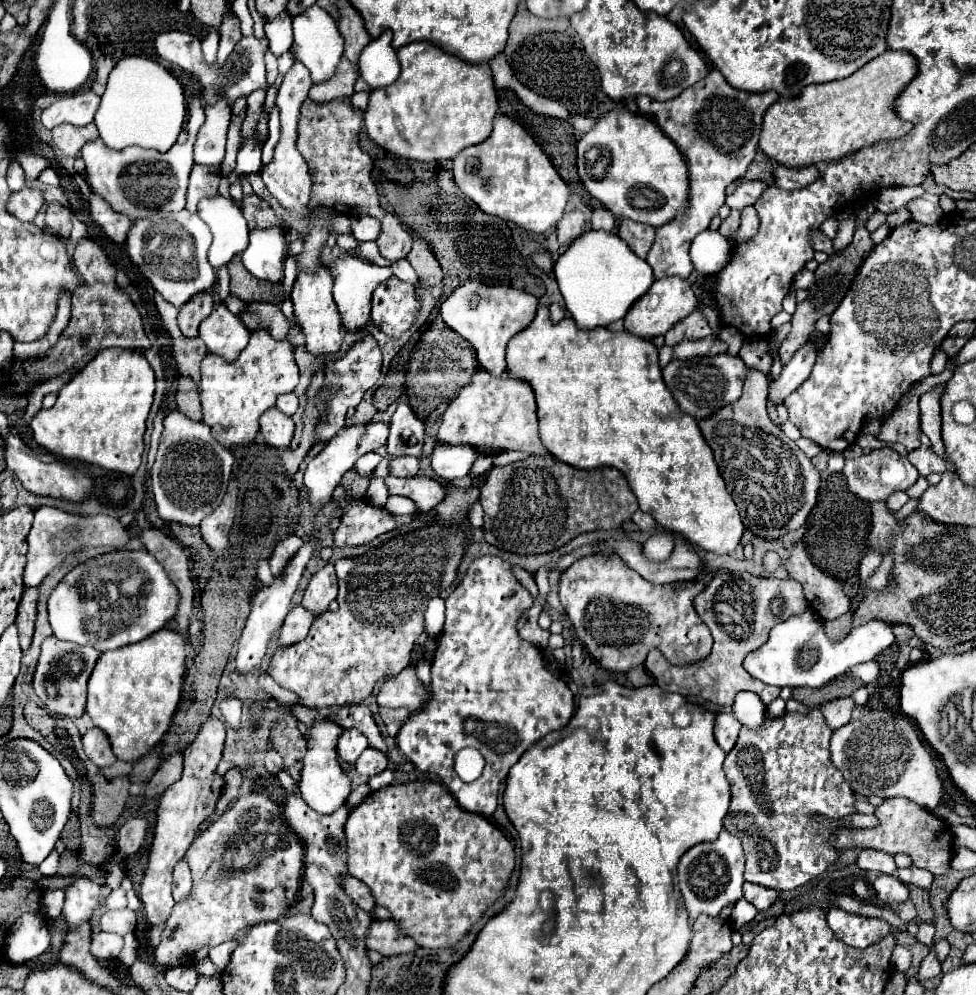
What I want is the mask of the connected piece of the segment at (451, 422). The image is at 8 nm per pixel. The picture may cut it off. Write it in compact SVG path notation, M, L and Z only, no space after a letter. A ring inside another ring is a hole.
M479 369L471 383L463 387L459 397L449 403L447 411L443 413L443 425L439 427L437 439L451 445L469 443L487 455L503 449L547 455L537 435L535 409L535 393L529 383L509 375L509 371L497 377L485 369Z

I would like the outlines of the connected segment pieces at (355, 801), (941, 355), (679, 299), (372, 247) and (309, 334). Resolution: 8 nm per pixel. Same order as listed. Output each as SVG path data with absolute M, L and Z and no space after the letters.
M363 783L363 785L355 787L355 789L351 791L349 799L347 799L347 803L351 805L351 809L353 809L353 807L357 807L357 805L359 805L367 795L369 795L369 791L371 791L371 789L369 789L369 785L367 785L367 783Z
M937 349L937 351L933 353L933 359L931 359L930 363L931 374L939 374L943 372L945 367L947 367L947 361L949 361L947 354Z
M663 277L657 279L649 291L639 297L631 309L625 315L625 331L643 337L643 339L653 339L657 335L665 335L677 321L685 319L689 313L693 313L697 307L697 297L693 293L693 289L689 287L689 283L681 277Z
M357 241L357 247L353 251L355 251L357 257L361 257L365 261L373 261L373 263L377 263L379 266L387 267L391 263L379 255L379 249L377 249L377 243L375 241L373 243L369 243L369 241Z
M319 265L315 271L299 271L291 291L291 301L295 307L297 325L305 333L307 351L313 355L337 353L343 341L343 325L341 325L341 315L333 301L333 275L329 267Z

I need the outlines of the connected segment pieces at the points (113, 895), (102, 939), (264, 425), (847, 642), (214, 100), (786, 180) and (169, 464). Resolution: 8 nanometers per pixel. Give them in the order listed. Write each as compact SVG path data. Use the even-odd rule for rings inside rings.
M118 888L113 890L104 901L106 910L121 909L127 906L126 891Z
M95 933L91 939L91 953L97 959L113 959L123 947L123 937L117 933Z
M271 407L261 415L261 435L267 445L287 447L293 439L293 431L295 431L295 423L277 407Z
M807 607L799 615L791 615L787 621L777 623L769 639L757 649L751 651L743 667L753 675L755 679L775 685L775 687L821 687L829 683L831 679L847 673L853 665L875 659L883 649L887 649L895 641L895 635L891 631L889 623L883 621L867 621L859 627L855 627L851 633L845 635L841 641L831 641L825 635L825 627L819 615Z
M205 91L207 119L197 133L195 141L195 163L199 165L221 165L225 155L225 137L231 123L231 111L225 101L219 101L217 91Z
M775 165L773 169L775 181L779 187L783 189L805 189L811 183L815 183L817 179L821 179L821 173L817 167L801 167L801 169L793 169L793 167L783 167L783 165Z
M171 411L163 421L163 433L159 441L159 451L155 457L155 463L151 467L151 487L153 487L153 499L157 503L157 513L163 521L175 521L181 525L197 527L203 517L207 517L223 499L227 491L227 481L233 467L233 453L225 447L221 447L213 435L211 429L201 421L191 421L189 417L181 415L179 411Z

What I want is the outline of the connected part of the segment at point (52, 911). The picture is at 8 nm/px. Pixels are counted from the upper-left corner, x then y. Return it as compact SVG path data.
M63 889L47 891L41 899L41 913L47 917L57 917L63 907Z

